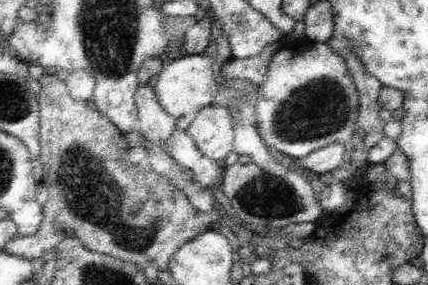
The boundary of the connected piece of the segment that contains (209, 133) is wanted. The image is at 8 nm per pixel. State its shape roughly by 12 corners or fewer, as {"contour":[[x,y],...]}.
{"contour":[[210,105],[186,131],[208,159],[222,163],[232,151],[229,107]]}

